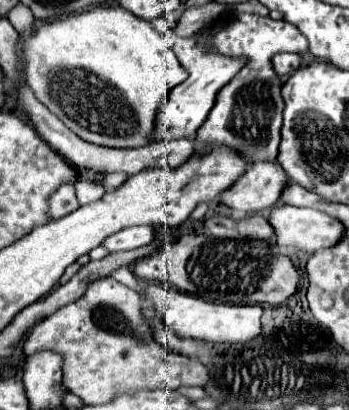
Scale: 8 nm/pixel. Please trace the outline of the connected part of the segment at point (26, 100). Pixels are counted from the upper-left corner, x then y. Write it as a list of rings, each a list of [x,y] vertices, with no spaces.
[[[22,83],[16,91],[16,101],[18,107],[28,115],[28,119],[32,121],[36,133],[60,155],[64,155],[64,159],[68,159],[72,165],[82,167],[82,169],[92,169],[98,173],[112,173],[112,171],[124,171],[128,175],[136,175],[142,169],[176,169],[180,165],[186,163],[186,159],[190,159],[196,149],[192,147],[190,139],[176,139],[176,141],[156,141],[156,143],[148,143],[144,147],[136,147],[136,149],[110,149],[110,147],[96,147],[92,143],[84,143],[80,137],[72,135],[72,131],[68,131],[68,127],[64,127],[64,123],[60,123],[60,119],[56,119],[56,115],[52,115],[32,93],[32,89]]]

